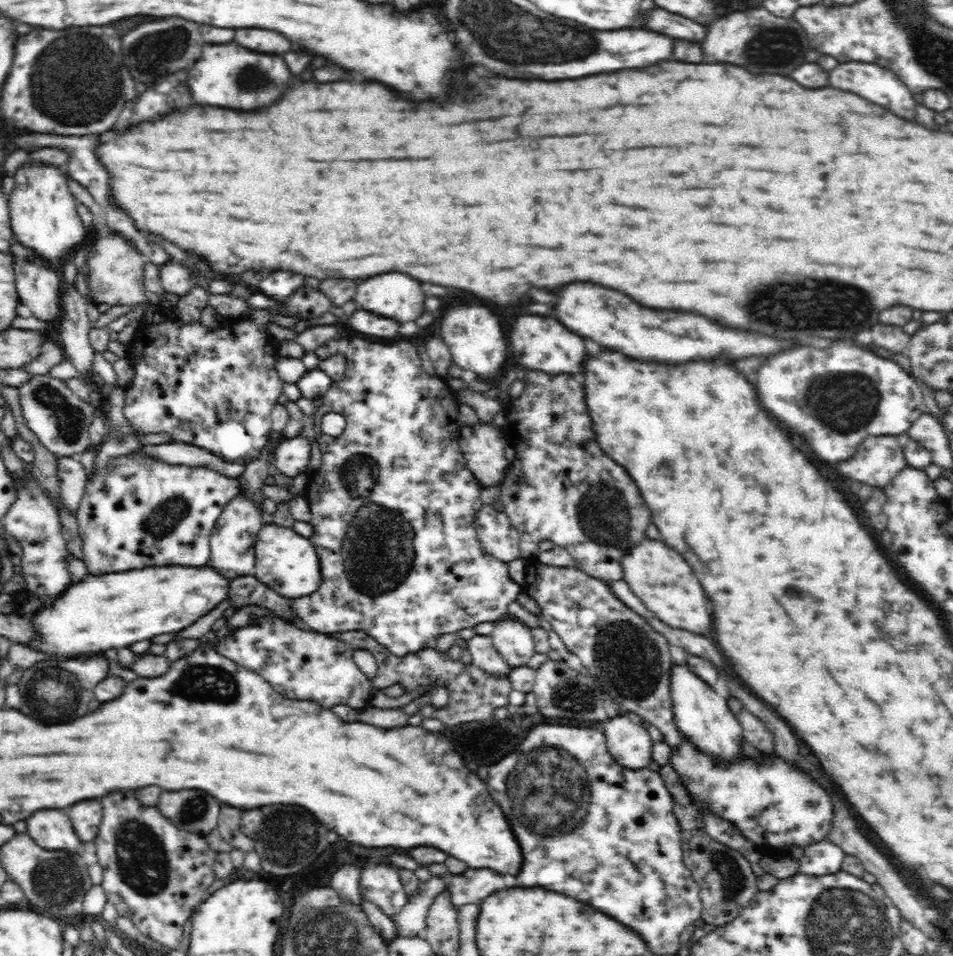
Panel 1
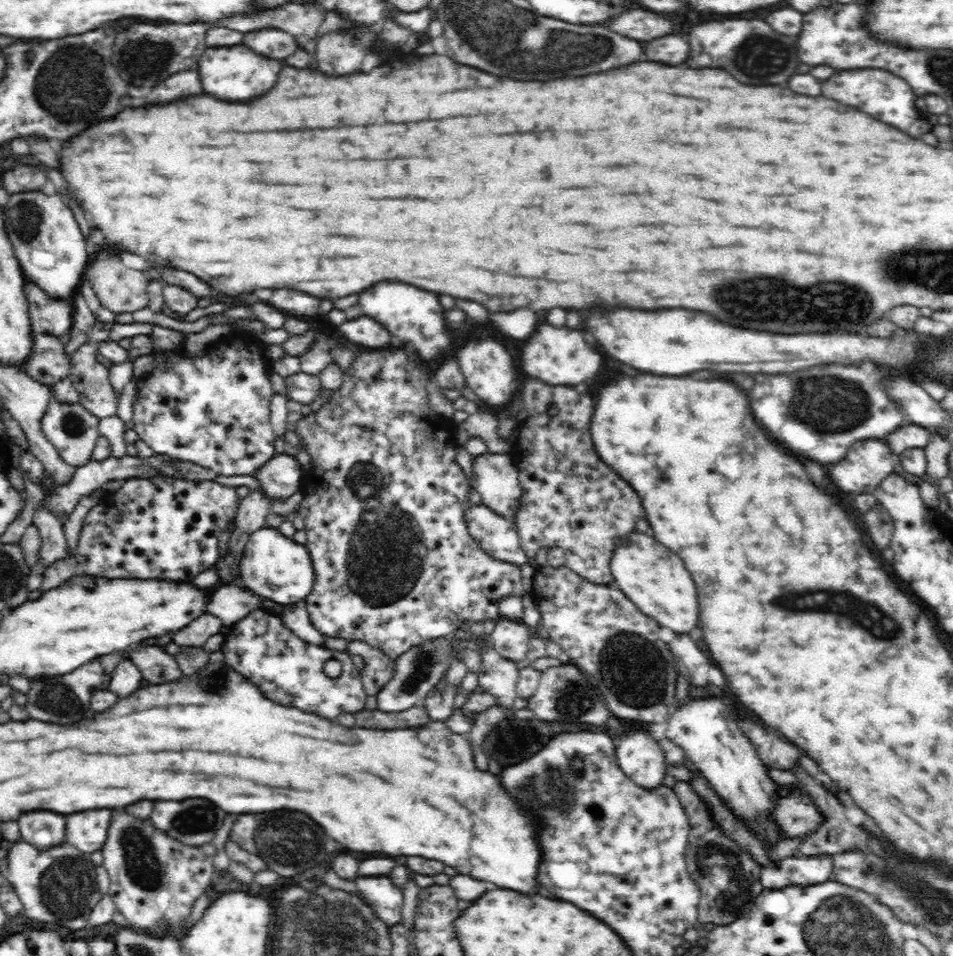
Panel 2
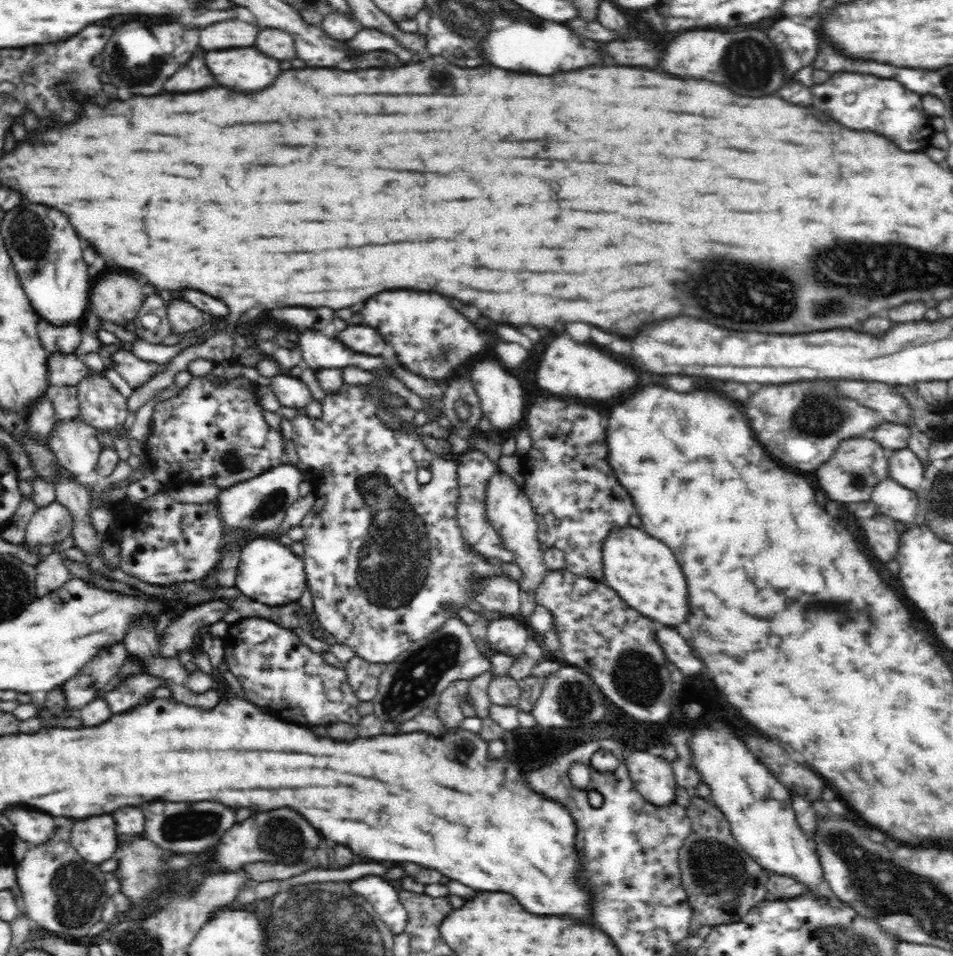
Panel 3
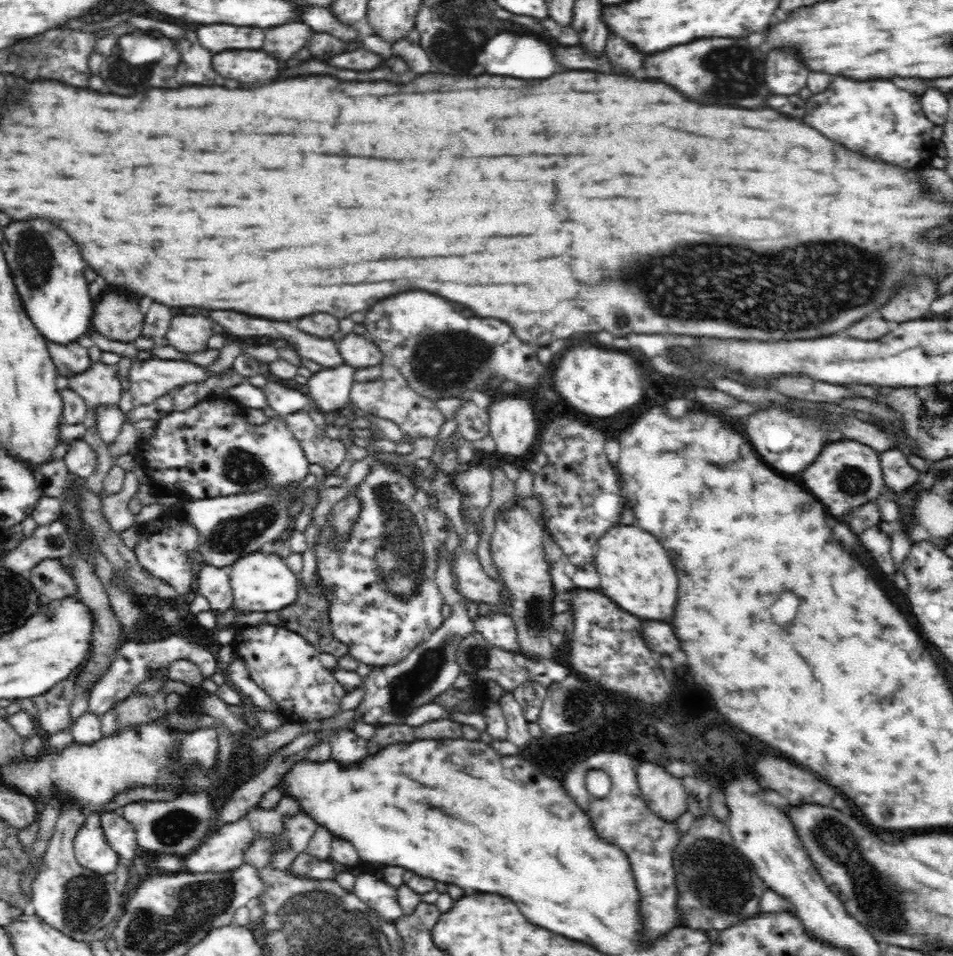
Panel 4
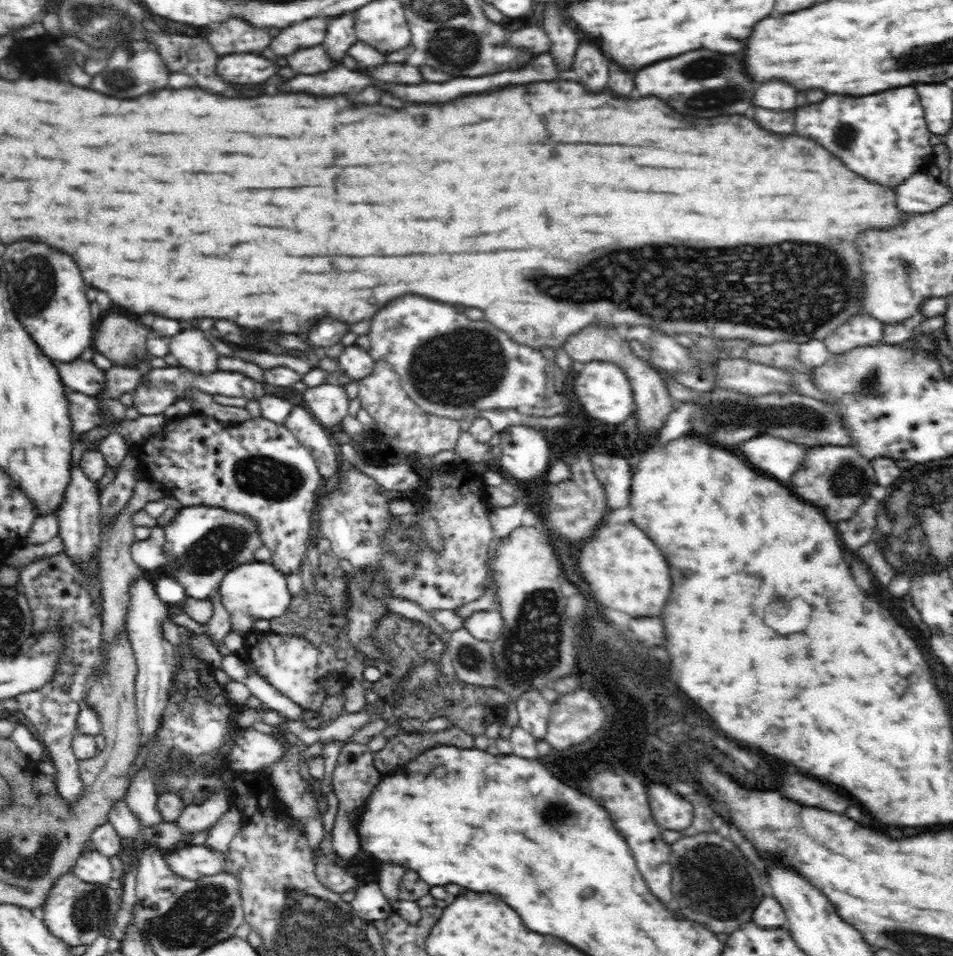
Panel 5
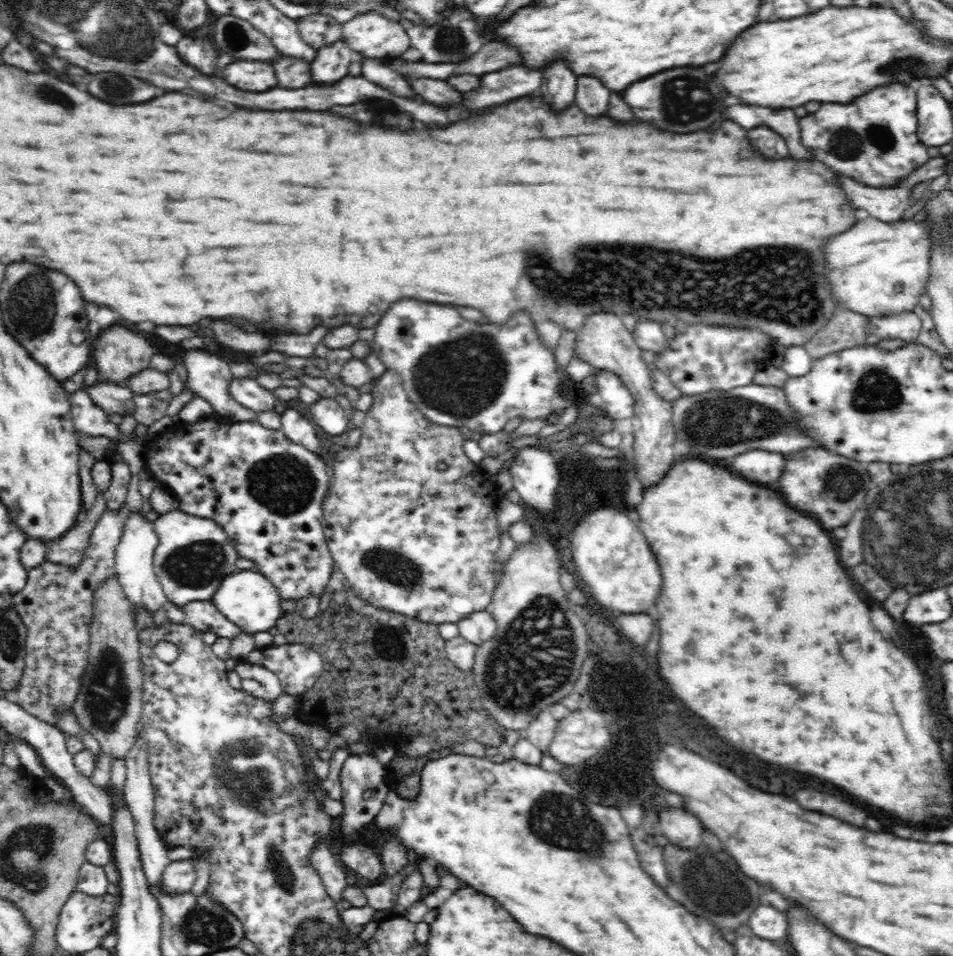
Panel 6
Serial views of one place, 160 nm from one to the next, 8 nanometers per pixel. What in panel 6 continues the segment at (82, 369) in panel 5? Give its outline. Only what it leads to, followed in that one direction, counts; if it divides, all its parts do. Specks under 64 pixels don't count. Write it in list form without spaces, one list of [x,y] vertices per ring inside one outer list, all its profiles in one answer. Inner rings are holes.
[[[99,381],[92,387],[83,387],[90,398],[108,415],[120,414],[122,417],[133,416],[136,394],[127,386],[120,386],[111,381]]]

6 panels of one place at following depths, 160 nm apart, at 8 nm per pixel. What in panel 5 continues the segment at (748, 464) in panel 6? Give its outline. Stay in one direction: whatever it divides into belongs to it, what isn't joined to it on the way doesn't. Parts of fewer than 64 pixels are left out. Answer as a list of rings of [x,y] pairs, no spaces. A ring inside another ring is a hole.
[[[758,436],[738,446],[756,468],[766,470],[772,478],[780,482],[790,482],[790,476],[803,464],[807,447],[785,442],[770,436]]]

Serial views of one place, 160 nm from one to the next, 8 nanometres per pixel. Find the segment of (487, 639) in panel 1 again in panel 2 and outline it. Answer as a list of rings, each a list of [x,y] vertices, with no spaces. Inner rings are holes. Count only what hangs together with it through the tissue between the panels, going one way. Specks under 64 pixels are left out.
[[[490,638],[487,641],[478,641],[484,648],[489,648],[482,657],[481,671],[478,680],[482,690],[496,696],[496,706],[512,708],[517,697],[517,682],[519,670],[514,661],[500,656],[492,646]]]

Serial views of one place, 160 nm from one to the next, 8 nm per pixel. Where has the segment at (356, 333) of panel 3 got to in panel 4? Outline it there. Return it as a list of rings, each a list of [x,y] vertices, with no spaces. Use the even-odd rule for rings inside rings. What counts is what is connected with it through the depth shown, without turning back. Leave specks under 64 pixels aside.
[[[348,334],[338,344],[338,352],[344,364],[354,370],[381,364],[383,356],[380,349],[367,336]]]

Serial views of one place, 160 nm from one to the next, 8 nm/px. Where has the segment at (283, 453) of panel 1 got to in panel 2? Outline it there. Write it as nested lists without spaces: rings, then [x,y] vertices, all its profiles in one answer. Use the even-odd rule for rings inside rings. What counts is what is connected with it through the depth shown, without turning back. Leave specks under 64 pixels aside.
[[[278,454],[272,458],[262,469],[259,469],[254,473],[254,477],[260,485],[260,489],[254,492],[262,494],[267,500],[270,506],[273,504],[284,504],[288,502],[294,494],[298,491],[301,464],[292,458],[292,456],[286,454]]]

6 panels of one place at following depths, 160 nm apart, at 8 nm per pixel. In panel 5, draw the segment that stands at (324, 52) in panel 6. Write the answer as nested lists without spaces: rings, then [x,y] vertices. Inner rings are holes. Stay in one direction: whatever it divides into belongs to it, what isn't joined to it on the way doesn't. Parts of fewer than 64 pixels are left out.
[[[348,13],[329,20],[322,49],[326,51],[334,66],[342,64],[342,60],[349,55],[349,48],[357,41],[352,18],[353,14]]]

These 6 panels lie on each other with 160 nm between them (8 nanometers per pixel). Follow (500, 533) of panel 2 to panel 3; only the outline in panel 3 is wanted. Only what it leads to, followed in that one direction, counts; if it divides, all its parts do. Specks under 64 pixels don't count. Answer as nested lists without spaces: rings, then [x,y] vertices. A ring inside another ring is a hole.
[[[470,450],[458,456],[458,478],[462,481],[461,500],[457,507],[457,519],[460,530],[464,538],[468,540],[468,544],[472,544],[474,550],[484,553],[484,556],[499,558],[506,563],[514,561],[512,552],[504,549],[500,535],[494,530],[487,517],[485,509],[486,492],[491,476],[495,472],[495,464],[481,451]]]

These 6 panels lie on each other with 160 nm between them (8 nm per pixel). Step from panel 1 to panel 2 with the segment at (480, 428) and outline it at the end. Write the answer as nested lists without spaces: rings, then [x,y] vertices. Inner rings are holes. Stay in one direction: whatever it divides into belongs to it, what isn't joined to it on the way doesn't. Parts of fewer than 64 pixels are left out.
[[[508,452],[489,453],[486,456],[476,458],[472,463],[473,467],[469,470],[469,477],[473,488],[476,489],[476,492],[481,497],[482,505],[486,505],[494,513],[515,524],[515,516],[520,508],[522,489],[520,489],[519,472]]]

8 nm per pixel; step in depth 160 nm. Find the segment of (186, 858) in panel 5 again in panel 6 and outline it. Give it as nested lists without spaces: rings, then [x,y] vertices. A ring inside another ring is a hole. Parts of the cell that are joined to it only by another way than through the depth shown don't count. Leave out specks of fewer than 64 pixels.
[[[194,859],[169,862],[162,872],[162,880],[159,883],[160,892],[168,895],[181,895],[188,893],[196,880]]]

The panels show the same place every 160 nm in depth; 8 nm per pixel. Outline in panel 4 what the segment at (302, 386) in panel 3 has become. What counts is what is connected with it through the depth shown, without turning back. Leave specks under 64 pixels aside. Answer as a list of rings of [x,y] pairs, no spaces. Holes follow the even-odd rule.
[[[269,382],[263,386],[262,392],[266,397],[266,406],[269,406],[280,418],[284,419],[287,414],[307,410],[308,395],[293,388],[287,387],[281,383]]]

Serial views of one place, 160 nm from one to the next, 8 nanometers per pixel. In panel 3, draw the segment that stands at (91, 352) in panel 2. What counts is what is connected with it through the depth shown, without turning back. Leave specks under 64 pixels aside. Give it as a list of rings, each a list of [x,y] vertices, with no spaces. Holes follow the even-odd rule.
[[[86,377],[77,384],[79,416],[102,432],[124,425],[127,401],[106,377]]]

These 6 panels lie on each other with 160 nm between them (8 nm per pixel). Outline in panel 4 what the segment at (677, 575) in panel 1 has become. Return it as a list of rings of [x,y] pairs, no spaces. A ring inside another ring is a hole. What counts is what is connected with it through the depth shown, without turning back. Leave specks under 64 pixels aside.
[[[615,525],[600,537],[595,558],[596,570],[602,580],[600,588],[602,592],[608,592],[620,608],[646,620],[666,620],[674,614],[678,596],[676,570],[666,550],[652,534],[634,528],[634,525]]]

